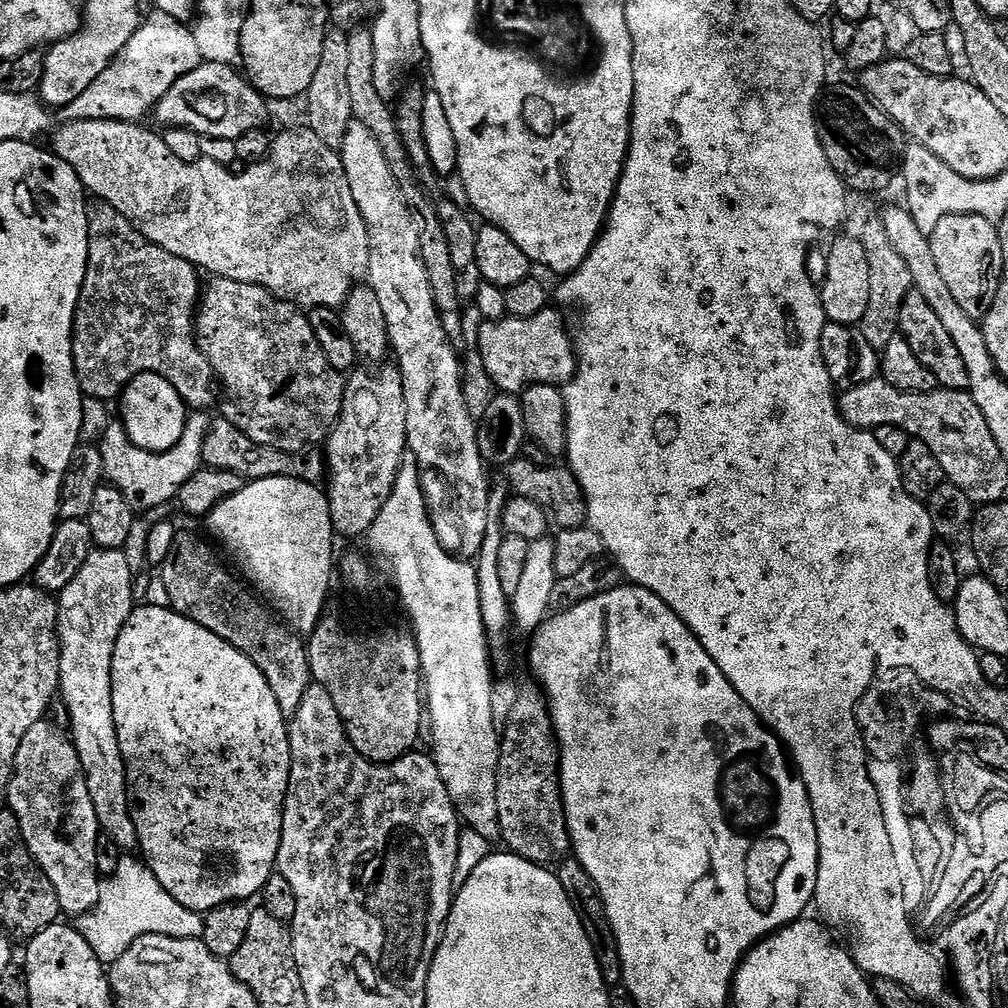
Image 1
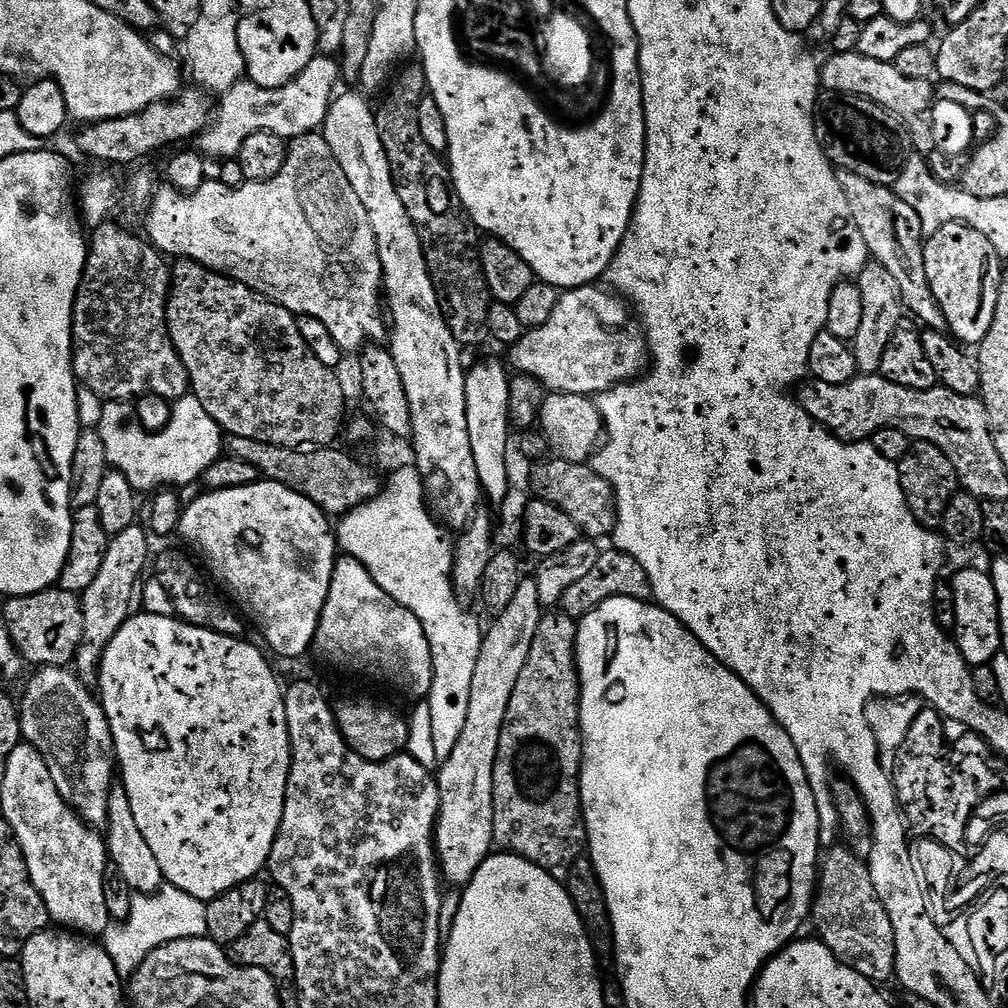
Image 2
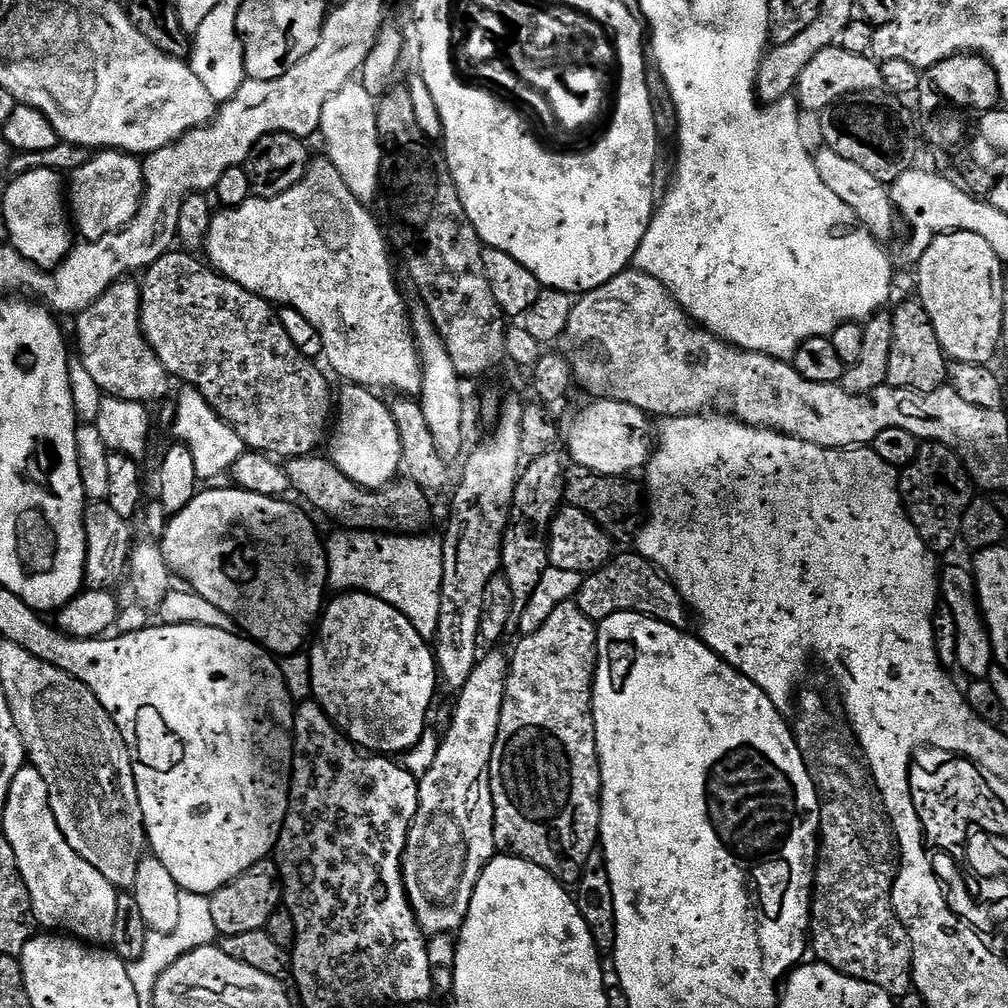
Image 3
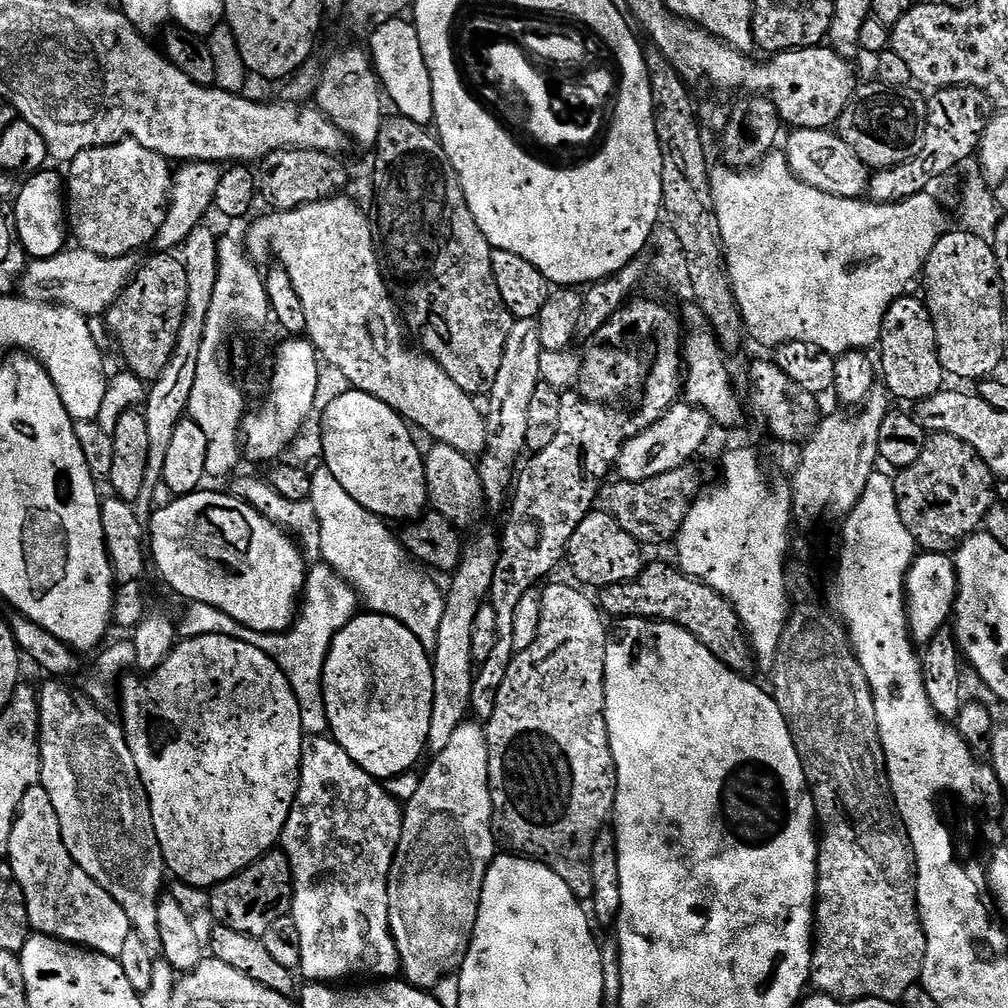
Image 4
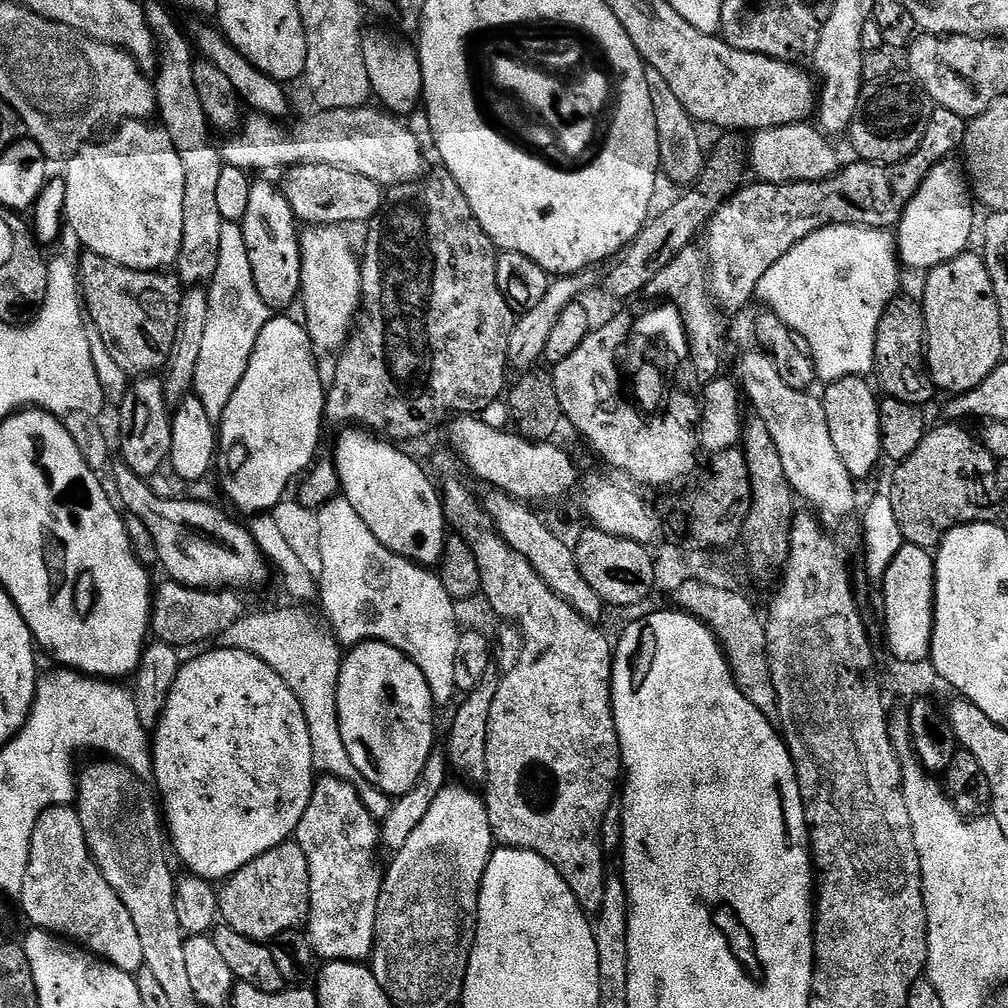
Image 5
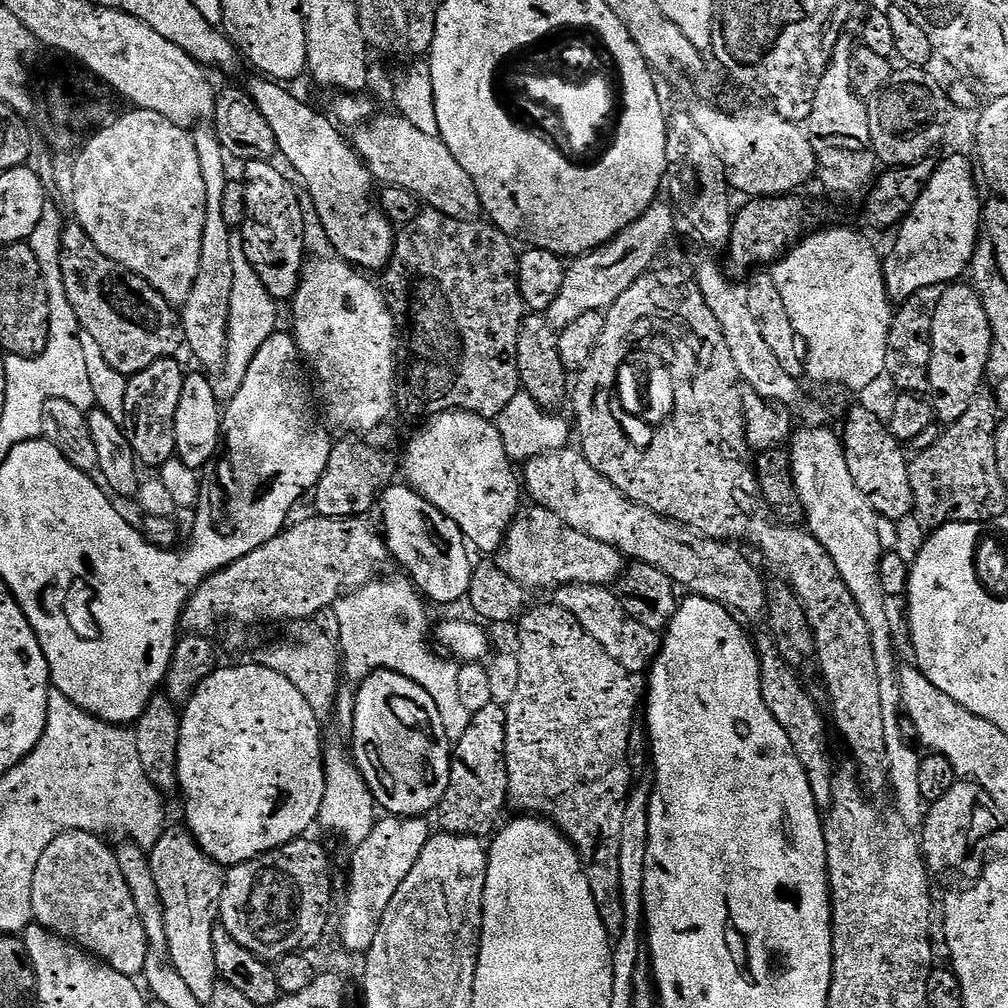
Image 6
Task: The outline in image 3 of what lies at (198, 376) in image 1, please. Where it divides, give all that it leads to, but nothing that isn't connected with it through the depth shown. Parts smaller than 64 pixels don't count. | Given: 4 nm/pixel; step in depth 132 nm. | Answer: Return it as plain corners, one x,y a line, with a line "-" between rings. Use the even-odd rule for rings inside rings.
125,278
110,286
102,298
75,317
74,348
80,351
78,363
86,366
90,378
98,382
105,396
144,404
148,400
160,400
167,394
170,377
140,329
140,284
134,281

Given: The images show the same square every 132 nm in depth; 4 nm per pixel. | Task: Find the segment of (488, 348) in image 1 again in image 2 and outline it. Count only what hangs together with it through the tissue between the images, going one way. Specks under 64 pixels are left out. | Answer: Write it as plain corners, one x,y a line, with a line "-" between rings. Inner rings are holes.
604,286
567,289
554,308
554,314
550,314
549,321
543,326
527,329
521,340
511,345
510,352
510,364
513,369
516,367
517,373
533,376
545,389
589,398
608,392
615,384
637,379
650,364
648,339
644,336
639,319
625,297

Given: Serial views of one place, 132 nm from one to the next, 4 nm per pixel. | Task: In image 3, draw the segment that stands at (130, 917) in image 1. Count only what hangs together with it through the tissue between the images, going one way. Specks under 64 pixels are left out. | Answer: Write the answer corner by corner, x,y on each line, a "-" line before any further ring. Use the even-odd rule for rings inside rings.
181,891
178,898
178,926
174,926
172,932
149,932
146,938
146,948
137,960
128,964
130,982
138,994
141,1005
148,1006
152,1003
152,991
156,989
158,978
178,958
190,954
199,948
207,948
215,945
218,940
218,933
214,926
214,918
210,914
210,899
202,894

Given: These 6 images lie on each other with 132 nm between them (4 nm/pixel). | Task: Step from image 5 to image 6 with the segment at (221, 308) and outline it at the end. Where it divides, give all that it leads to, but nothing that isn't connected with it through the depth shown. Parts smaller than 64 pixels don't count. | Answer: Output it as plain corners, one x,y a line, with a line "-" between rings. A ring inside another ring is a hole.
233,235
230,242
230,258
234,258
234,290
230,290
230,318
228,319
228,341
224,366
219,369
218,375
212,380
214,394
221,402
227,402
242,390
242,382
246,382
246,370
250,370
250,362
254,362
254,354
262,347
262,342
278,331
276,324
277,301
262,286
262,278
254,274
254,266
246,258
243,235

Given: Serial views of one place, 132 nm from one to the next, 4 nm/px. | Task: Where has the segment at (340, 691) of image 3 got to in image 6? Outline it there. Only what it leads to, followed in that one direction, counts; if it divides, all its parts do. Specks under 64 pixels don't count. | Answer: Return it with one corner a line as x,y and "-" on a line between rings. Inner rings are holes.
371,672
364,680
359,681
356,688
356,701
354,702
354,718
352,719
352,727
350,729
350,755
355,763
357,770
362,774
362,778
366,782
366,786
372,792
372,796
377,805
389,816
418,816
427,817
427,812
435,813
442,802
442,794
446,794
446,786
450,784
450,766
452,765
452,750
454,741
446,734
446,726
442,726
442,718
438,715
438,706
434,706
434,698
430,698
430,694
426,694
426,690
422,690
422,686
418,686
418,682
410,682
410,678
406,678
397,672

